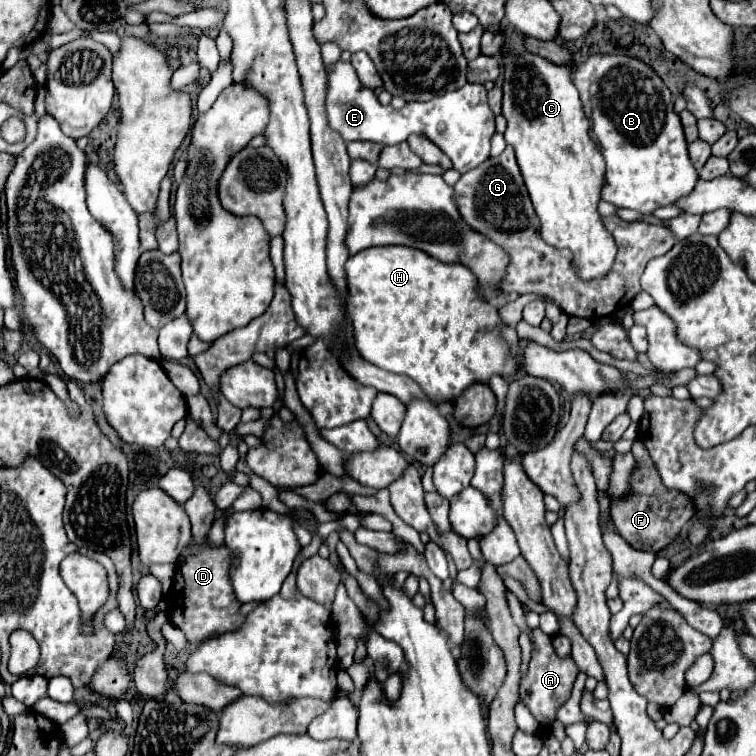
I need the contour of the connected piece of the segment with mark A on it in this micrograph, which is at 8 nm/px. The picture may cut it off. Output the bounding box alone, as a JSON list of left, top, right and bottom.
[520,629,578,727]

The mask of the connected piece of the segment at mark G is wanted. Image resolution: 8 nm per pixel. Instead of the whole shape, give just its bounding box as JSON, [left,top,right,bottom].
[454,147,676,321]

